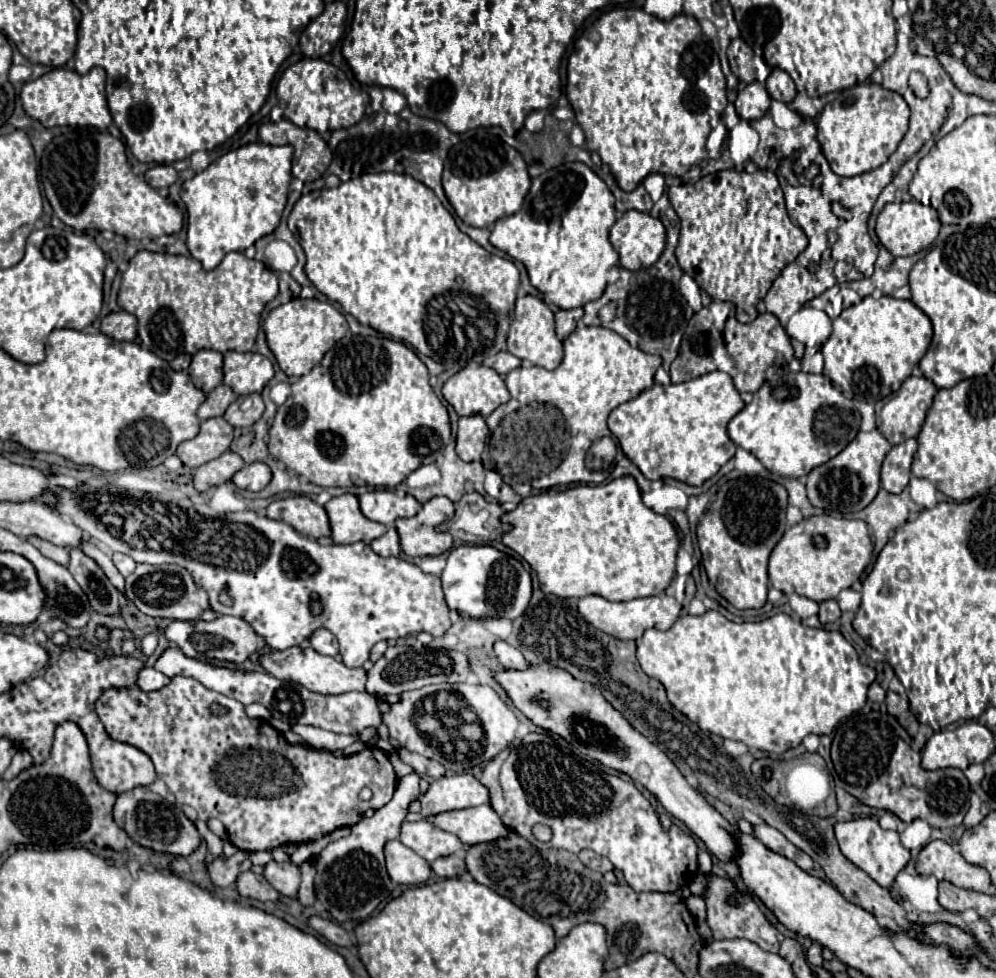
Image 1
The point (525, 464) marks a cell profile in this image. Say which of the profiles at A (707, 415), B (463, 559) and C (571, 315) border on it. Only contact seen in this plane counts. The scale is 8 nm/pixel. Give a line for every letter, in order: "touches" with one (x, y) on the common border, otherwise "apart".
A: touches (621, 404)
B: apart
C: touches (573, 330)

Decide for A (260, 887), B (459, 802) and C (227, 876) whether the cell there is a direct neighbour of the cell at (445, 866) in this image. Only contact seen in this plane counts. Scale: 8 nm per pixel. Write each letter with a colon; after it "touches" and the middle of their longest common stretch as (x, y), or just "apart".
A: apart
B: apart
C: apart

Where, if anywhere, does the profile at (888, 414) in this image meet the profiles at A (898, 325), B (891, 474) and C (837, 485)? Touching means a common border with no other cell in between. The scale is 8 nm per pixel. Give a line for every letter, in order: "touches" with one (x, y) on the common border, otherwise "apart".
A: touches (896, 391)
B: touches (904, 441)
C: touches (883, 436)

